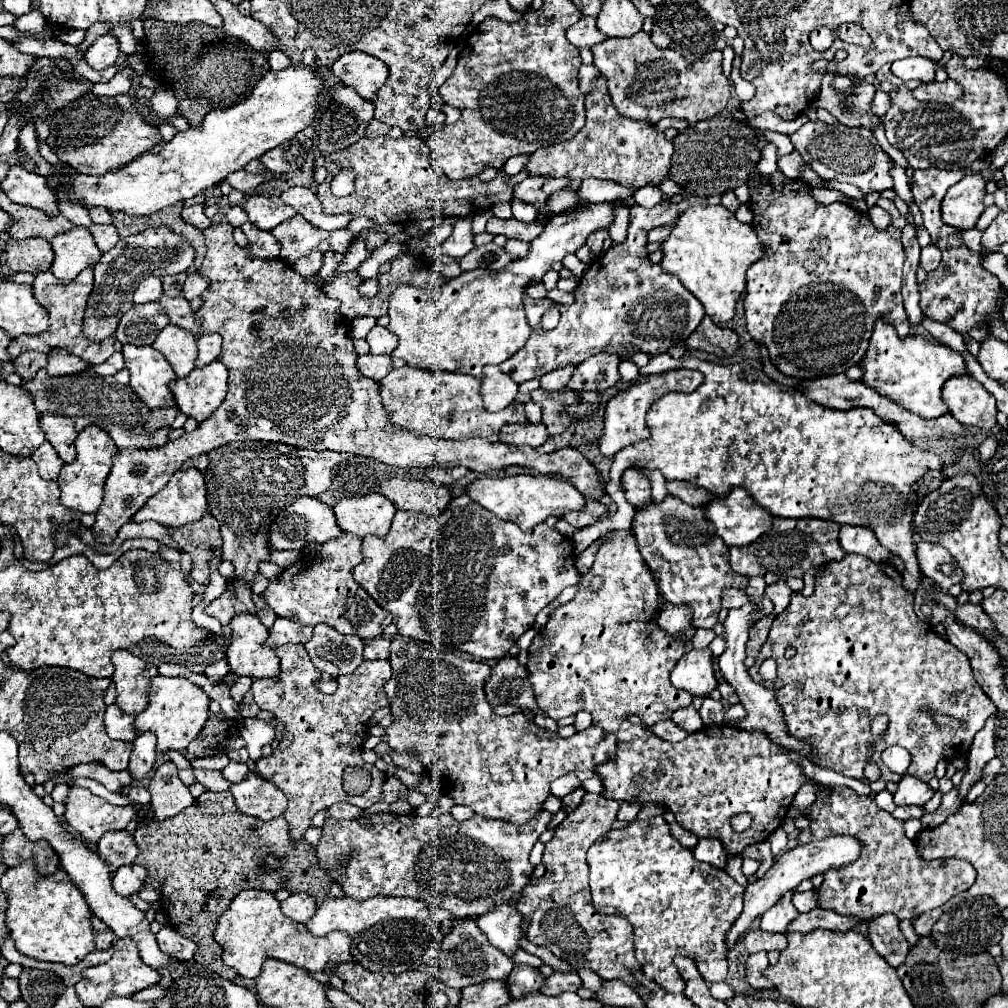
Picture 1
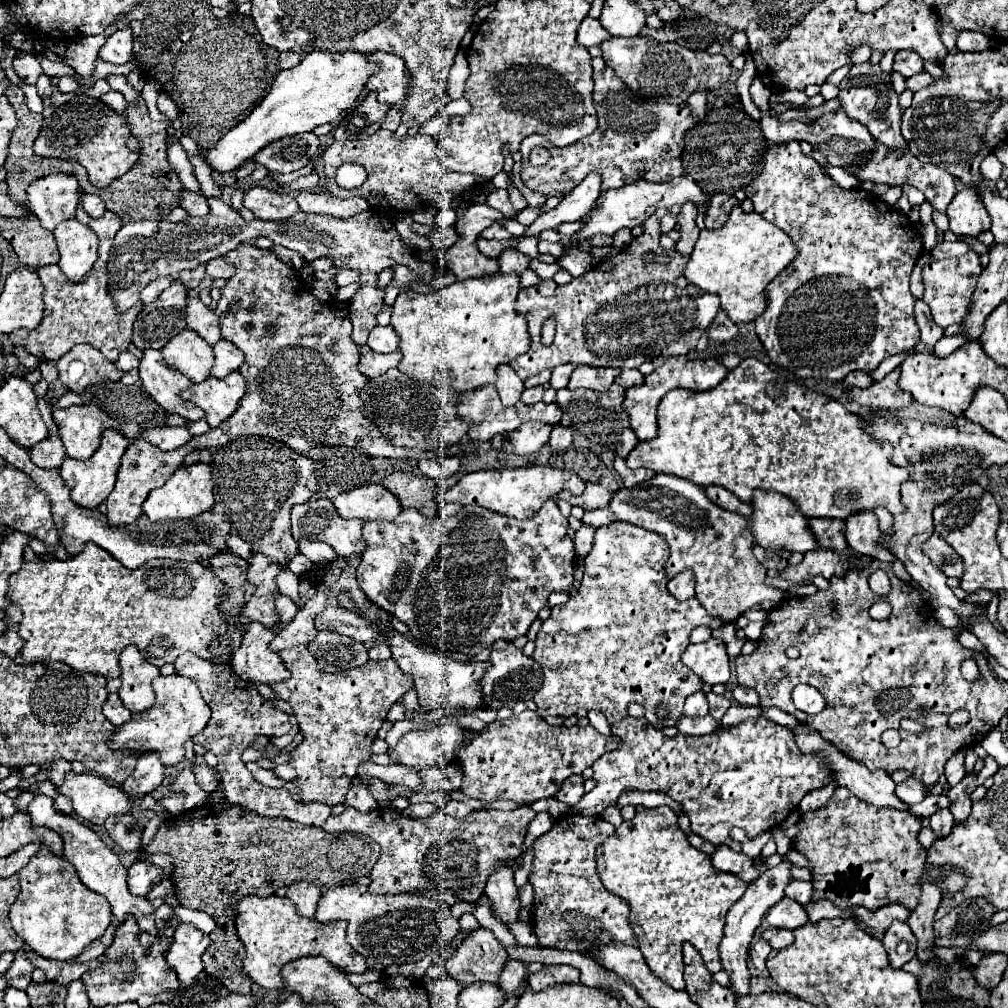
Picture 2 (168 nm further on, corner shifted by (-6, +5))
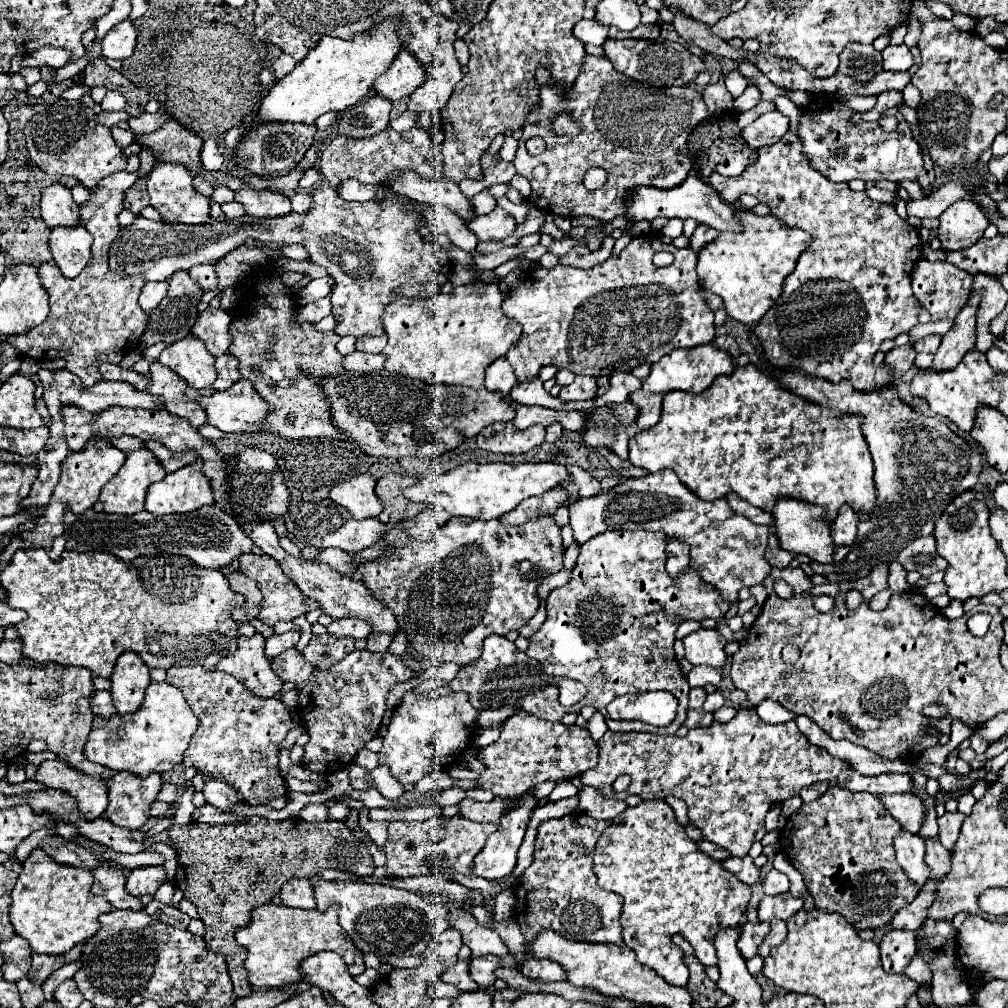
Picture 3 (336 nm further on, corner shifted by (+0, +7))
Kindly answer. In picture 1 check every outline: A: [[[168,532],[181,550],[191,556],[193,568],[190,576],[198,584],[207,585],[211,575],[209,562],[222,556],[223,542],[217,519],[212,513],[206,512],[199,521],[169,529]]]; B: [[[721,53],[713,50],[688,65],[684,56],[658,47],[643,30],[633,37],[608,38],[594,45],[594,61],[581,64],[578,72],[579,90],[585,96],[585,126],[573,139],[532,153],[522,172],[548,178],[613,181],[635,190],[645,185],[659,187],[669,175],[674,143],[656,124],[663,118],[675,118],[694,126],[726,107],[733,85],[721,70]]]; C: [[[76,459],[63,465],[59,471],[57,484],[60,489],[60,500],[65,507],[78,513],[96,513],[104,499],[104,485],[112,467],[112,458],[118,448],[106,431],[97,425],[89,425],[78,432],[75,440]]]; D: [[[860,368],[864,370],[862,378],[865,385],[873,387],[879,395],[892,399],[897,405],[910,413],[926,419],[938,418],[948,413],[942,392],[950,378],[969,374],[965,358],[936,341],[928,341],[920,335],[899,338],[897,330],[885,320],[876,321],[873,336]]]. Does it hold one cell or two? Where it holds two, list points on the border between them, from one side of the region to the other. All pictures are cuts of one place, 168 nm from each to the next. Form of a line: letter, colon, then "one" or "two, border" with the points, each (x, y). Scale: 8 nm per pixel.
A: one
B: two, border (591, 64), (605, 80), (608, 95), (618, 112), (632, 119), (651, 121), (655, 124)
C: one
D: one

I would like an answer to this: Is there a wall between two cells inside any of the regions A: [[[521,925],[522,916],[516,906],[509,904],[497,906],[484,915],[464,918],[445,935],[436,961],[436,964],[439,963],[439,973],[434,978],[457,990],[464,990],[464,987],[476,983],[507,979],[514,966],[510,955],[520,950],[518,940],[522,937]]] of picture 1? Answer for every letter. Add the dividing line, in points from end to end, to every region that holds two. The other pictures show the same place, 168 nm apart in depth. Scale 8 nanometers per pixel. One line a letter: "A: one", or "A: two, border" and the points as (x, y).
A: two, border (471, 917), (488, 940), (509, 956)

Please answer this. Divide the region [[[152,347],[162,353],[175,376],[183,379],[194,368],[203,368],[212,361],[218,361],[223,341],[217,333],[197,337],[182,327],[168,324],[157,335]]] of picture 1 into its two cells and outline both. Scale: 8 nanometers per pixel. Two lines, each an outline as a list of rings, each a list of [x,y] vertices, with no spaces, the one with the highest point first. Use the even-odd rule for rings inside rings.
[[[173,324],[166,325],[152,347],[162,353],[178,379],[183,379],[194,370],[198,357],[197,336],[186,329]]]
[[[217,333],[200,334],[197,337],[198,357],[195,361],[195,368],[203,368],[218,361],[223,348],[221,335]]]

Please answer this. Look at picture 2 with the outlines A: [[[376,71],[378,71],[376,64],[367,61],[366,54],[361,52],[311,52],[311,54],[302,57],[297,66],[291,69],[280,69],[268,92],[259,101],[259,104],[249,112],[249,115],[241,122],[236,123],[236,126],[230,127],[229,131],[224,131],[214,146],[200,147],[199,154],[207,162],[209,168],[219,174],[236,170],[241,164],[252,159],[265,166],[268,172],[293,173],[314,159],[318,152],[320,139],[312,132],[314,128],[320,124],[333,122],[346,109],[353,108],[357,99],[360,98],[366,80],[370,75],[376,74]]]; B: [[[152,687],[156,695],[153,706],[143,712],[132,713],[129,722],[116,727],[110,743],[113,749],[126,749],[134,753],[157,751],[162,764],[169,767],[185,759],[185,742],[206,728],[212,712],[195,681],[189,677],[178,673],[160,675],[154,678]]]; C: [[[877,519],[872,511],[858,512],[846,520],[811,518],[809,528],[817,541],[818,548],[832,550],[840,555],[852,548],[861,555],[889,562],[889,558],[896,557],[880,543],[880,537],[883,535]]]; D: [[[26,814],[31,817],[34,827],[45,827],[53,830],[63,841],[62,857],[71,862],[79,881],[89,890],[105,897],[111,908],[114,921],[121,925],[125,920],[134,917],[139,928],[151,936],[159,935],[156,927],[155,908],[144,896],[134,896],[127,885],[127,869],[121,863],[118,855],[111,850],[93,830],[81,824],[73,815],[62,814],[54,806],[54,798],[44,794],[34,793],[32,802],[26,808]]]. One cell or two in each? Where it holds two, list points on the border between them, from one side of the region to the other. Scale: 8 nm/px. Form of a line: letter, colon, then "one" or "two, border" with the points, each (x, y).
A: two, border (311, 131), (281, 137), (265, 145), (254, 158)
B: one
C: two, border (846, 520), (844, 523), (844, 537), (850, 547)
D: one

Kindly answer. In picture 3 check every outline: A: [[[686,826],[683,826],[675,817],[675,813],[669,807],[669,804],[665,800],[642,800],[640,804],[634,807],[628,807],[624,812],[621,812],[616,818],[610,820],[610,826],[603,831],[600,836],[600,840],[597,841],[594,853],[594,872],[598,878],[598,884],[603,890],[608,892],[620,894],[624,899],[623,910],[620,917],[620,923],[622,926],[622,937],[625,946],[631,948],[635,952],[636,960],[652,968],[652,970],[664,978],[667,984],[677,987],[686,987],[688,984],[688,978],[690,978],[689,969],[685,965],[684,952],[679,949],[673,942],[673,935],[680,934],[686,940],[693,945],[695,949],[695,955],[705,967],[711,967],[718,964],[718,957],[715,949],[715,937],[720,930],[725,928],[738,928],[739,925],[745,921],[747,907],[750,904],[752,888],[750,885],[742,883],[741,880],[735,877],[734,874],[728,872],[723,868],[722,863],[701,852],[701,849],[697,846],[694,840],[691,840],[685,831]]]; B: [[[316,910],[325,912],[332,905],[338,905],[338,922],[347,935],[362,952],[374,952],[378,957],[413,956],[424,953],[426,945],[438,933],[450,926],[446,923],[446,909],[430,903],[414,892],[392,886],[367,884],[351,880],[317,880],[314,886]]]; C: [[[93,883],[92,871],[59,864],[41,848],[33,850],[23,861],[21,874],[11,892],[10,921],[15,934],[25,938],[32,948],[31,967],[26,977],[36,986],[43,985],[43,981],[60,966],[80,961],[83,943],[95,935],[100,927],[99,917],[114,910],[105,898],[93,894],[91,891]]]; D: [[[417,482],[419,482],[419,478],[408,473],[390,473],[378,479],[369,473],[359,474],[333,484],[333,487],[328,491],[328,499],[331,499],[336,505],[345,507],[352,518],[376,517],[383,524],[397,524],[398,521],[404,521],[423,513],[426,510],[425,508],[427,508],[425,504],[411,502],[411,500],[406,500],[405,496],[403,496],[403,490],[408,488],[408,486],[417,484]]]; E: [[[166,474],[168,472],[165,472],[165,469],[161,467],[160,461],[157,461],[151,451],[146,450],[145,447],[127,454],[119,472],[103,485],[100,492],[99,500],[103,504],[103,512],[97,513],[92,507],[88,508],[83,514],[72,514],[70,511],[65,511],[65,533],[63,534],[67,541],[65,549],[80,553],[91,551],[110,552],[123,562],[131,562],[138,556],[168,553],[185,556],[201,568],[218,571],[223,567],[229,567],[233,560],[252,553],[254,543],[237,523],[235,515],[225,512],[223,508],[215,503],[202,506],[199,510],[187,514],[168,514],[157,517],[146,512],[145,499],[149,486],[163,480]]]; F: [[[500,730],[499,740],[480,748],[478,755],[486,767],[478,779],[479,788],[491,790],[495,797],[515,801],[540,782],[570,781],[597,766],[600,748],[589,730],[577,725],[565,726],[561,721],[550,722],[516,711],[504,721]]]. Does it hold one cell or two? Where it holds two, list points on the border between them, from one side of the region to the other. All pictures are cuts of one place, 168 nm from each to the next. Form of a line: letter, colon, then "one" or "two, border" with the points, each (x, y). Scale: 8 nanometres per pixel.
A: one
B: one
C: two, border (82, 943), (79, 942), (58, 955), (32, 953)
D: two, border (378, 479), (374, 485), (374, 492), (381, 504), (381, 508), (375, 516)
E: two, border (144, 510), (142, 509), (130, 515), (104, 511)
F: one

